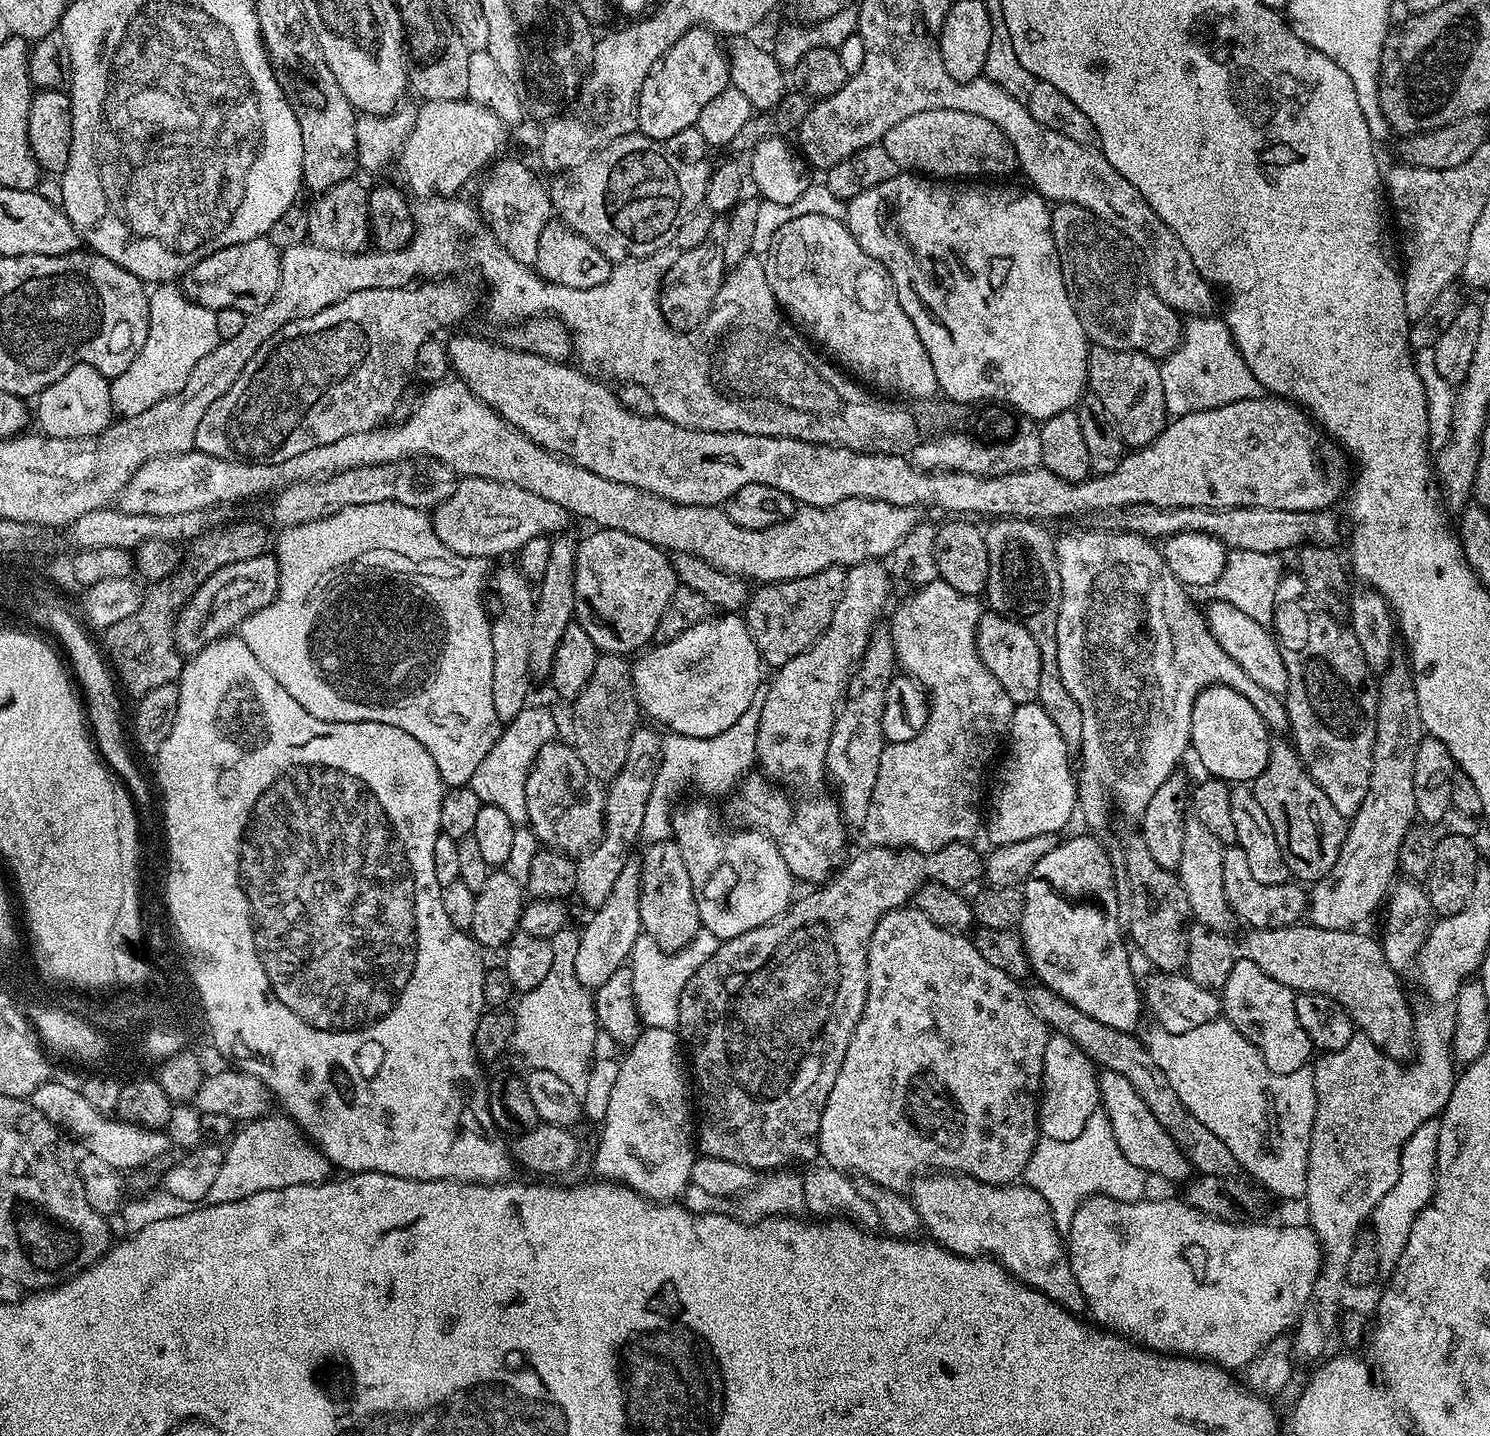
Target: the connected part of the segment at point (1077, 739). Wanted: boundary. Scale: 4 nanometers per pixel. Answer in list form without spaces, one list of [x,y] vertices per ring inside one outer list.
[[[996,518],[991,521],[989,528],[983,529],[984,541],[986,542],[986,550],[990,558],[990,574],[988,575],[988,587],[986,589],[986,597],[988,596],[987,607],[993,612],[997,612],[1000,616],[1005,616],[1011,620],[1017,620],[1022,626],[1026,626],[1026,630],[1030,630],[1030,638],[1034,638],[1034,643],[1038,646],[1038,654],[1042,658],[1042,674],[1038,677],[1038,702],[1042,706],[1042,710],[1046,710],[1050,722],[1054,722],[1054,726],[1058,726],[1058,734],[1062,734],[1062,742],[1066,742],[1066,746],[1070,750],[1079,749],[1082,742],[1082,709],[1078,706],[1078,702],[1074,702],[1074,694],[1070,694],[1070,690],[1066,690],[1066,686],[1062,683],[1062,673],[1058,671],[1058,610],[1060,609],[1060,575],[1058,574],[1058,562],[1056,561],[1056,540],[1046,529],[1043,523],[1037,522],[1032,518]]]

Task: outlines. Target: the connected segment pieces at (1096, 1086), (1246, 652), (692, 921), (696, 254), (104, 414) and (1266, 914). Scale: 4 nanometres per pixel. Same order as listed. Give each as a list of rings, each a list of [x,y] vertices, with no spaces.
[[[1059,1034],[1049,1035],[1046,1042],[1046,1054],[1042,1058],[1042,1091],[1038,1096],[1038,1132],[1043,1139],[1066,1142],[1070,1138],[1078,1138],[1082,1134],[1082,1126],[1090,1122],[1090,1118],[1101,1107],[1100,1082],[1097,1065],[1092,1063],[1091,1057],[1068,1036]]]
[[[1221,599],[1214,600],[1214,603],[1206,608],[1205,620],[1218,644],[1250,674],[1250,678],[1253,678],[1254,682],[1276,695],[1282,696],[1287,693],[1286,664],[1282,659],[1279,641],[1267,627]]]
[[[675,839],[654,842],[645,849],[640,860],[640,927],[643,935],[654,938],[663,952],[677,952],[685,948],[702,930],[694,886],[690,886],[690,870],[686,870],[686,862],[682,862],[682,850],[678,850]]]
[[[716,217],[714,225],[710,226],[710,232],[700,246],[680,252],[678,258],[669,267],[665,267],[661,275],[660,309],[665,322],[676,332],[688,332],[697,328],[712,308],[728,270],[725,266],[728,230],[727,219]]]
[[[78,363],[58,382],[46,386],[35,397],[34,420],[40,423],[39,431],[54,438],[86,438],[97,436],[113,423],[114,413],[110,402],[110,380],[92,364]]]
[[[1228,846],[1222,858],[1222,886],[1226,886],[1226,898],[1230,902],[1237,917],[1244,920],[1249,929],[1276,928],[1295,924],[1308,911],[1309,893],[1304,892],[1299,883],[1267,884],[1258,882],[1254,874],[1250,874],[1250,865],[1246,862],[1246,853],[1239,846]]]

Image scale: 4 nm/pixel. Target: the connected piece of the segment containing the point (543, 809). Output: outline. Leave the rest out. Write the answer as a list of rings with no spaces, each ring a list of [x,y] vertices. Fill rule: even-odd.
[[[553,742],[542,746],[533,762],[528,777],[524,783],[524,797],[528,811],[527,827],[531,828],[536,839],[545,848],[552,848],[556,852],[565,852],[567,856],[579,858],[599,842],[604,833],[604,793],[601,781],[596,780],[582,766],[582,758],[572,749],[571,743]]]

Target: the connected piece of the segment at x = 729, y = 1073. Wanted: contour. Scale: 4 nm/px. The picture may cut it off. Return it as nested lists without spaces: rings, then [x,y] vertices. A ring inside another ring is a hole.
[[[968,842],[947,844],[933,852],[913,852],[879,846],[864,846],[856,857],[849,859],[827,882],[813,887],[804,897],[789,904],[783,916],[775,916],[757,928],[746,930],[734,938],[723,941],[715,952],[690,978],[690,982],[682,990],[680,999],[680,1022],[678,1033],[686,1045],[690,1057],[690,1068],[696,1071],[696,1084],[700,1087],[700,1108],[698,1104],[698,1148],[703,1155],[710,1158],[722,1158],[726,1162],[738,1162],[753,1170],[780,1170],[792,1166],[795,1160],[817,1159],[820,1143],[816,1135],[822,1122],[822,1110],[826,1106],[826,1098],[830,1098],[830,1090],[834,1090],[834,1078],[838,1078],[838,1070],[842,1070],[842,1062],[846,1058],[846,1050],[850,1046],[850,1038],[860,1021],[860,1015],[866,1004],[868,989],[868,951],[870,938],[874,934],[874,926],[890,910],[903,908],[915,897],[922,882],[945,884],[948,888],[963,889],[963,884],[971,880],[980,880],[984,871],[981,853],[972,849]]]

